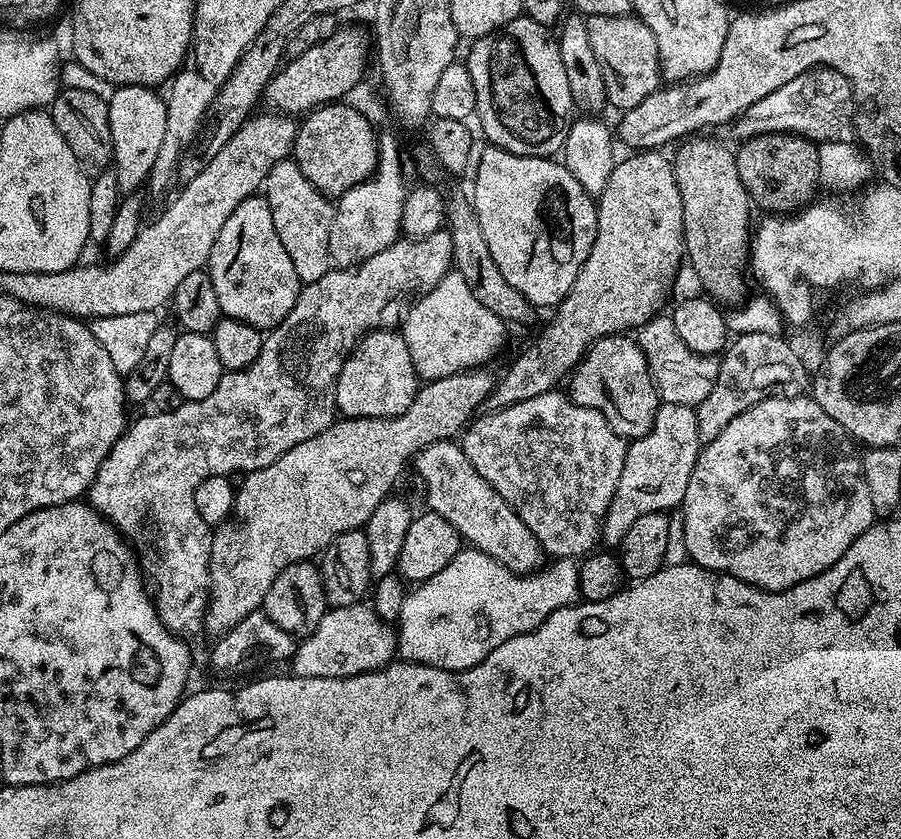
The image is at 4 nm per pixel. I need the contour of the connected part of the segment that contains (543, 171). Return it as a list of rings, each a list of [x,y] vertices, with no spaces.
[[[500,152],[497,157],[477,178],[470,195],[478,226],[482,226],[482,238],[486,238],[490,255],[498,262],[498,270],[502,270],[502,278],[537,309],[551,309],[568,296],[594,246],[597,201],[562,162],[547,156],[519,156],[513,152]]]

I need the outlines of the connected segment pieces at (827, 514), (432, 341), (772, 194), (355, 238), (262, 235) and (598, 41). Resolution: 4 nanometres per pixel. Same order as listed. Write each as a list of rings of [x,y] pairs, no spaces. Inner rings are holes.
[[[808,394],[768,396],[757,405],[750,406],[744,413],[738,414],[720,433],[709,439],[709,444],[707,441],[701,447],[700,456],[696,459],[696,465],[690,474],[690,486],[686,486],[683,503],[683,507],[688,508],[688,532],[696,539],[696,544],[700,547],[694,556],[695,563],[701,564],[703,568],[708,568],[711,572],[724,572],[728,576],[760,588],[763,592],[784,592],[788,588],[793,588],[795,584],[806,582],[822,574],[830,566],[834,566],[834,562],[838,562],[838,558],[842,558],[842,554],[850,550],[852,543],[865,530],[872,527],[878,513],[870,498],[870,490],[866,486],[864,466],[858,452],[856,456],[857,445],[848,435],[845,425],[843,423],[840,425],[831,416],[832,414],[829,409],[823,408]]]
[[[451,270],[441,282],[419,297],[407,310],[400,324],[400,333],[410,350],[417,375],[423,381],[437,380],[452,373],[471,370],[489,363],[488,360],[501,348],[506,334],[506,324],[488,307],[475,301],[466,280],[460,272]],[[470,305],[476,316],[472,322],[469,312],[464,309]],[[441,322],[452,328],[452,340],[442,332]]]
[[[775,132],[751,136],[739,146],[736,152],[738,178],[742,178],[742,186],[753,205],[768,208],[764,210],[792,210],[807,205],[817,195],[816,184],[818,188],[821,183],[820,149],[813,141],[792,132]]]
[[[381,131],[376,150],[376,169],[367,180],[346,190],[338,198],[336,217],[330,226],[330,254],[333,265],[350,268],[386,250],[401,235],[402,206],[406,195],[404,160],[400,144],[388,132]]]
[[[263,195],[247,196],[226,218],[222,230],[218,230],[218,238],[208,255],[206,275],[212,279],[214,294],[218,294],[218,306],[227,319],[246,322],[261,330],[279,329],[299,300],[302,285],[298,273],[294,270],[294,262],[290,262],[290,254],[286,254],[286,246],[282,246],[282,238],[278,238],[278,230],[274,230],[274,218],[270,218],[270,206]]]
[[[589,16],[587,21],[590,46],[604,75],[609,105],[627,110],[638,106],[651,92],[661,87],[658,42],[654,42],[650,26],[646,26],[639,16]]]

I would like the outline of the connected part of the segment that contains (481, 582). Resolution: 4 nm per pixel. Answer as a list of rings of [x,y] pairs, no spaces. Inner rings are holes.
[[[471,546],[465,547],[434,578],[417,583],[416,588],[405,595],[398,619],[398,636],[434,636],[440,640],[440,646],[434,646],[432,660],[438,656],[446,658],[446,646],[458,654],[460,640],[468,636],[504,636],[514,638],[512,632],[521,636],[520,628],[529,632],[535,630],[532,624],[540,627],[536,620],[542,622],[550,613],[559,608],[567,608],[577,603],[580,596],[578,586],[579,563],[572,558],[556,558],[547,570],[537,570],[527,574],[504,572],[506,566],[490,554],[480,552]],[[552,564],[552,569],[551,568]],[[516,592],[516,596],[512,596]],[[524,592],[532,592],[536,600],[524,600]]]

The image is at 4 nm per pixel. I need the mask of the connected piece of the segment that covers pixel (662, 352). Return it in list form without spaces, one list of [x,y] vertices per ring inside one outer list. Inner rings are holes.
[[[658,314],[654,319],[648,320],[637,331],[636,341],[646,354],[648,368],[661,403],[696,408],[710,394],[719,374],[719,361],[713,357],[699,356],[690,350],[679,337],[671,315]]]

